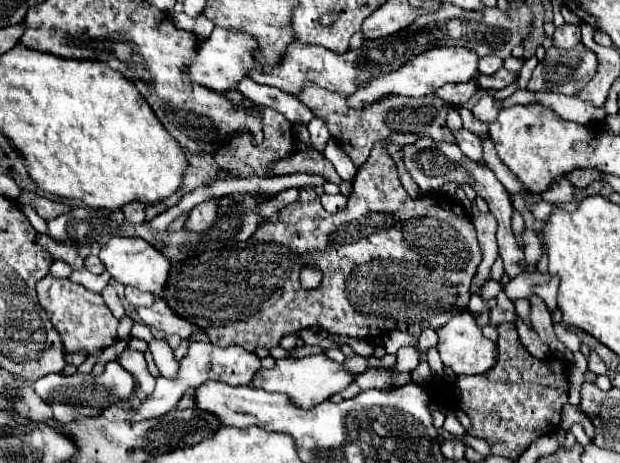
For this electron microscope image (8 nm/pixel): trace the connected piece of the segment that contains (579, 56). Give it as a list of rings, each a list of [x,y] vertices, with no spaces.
[[[577,44],[569,50],[551,46],[543,62],[533,70],[527,82],[529,92],[557,92],[577,94],[597,72],[597,56],[593,50]]]

